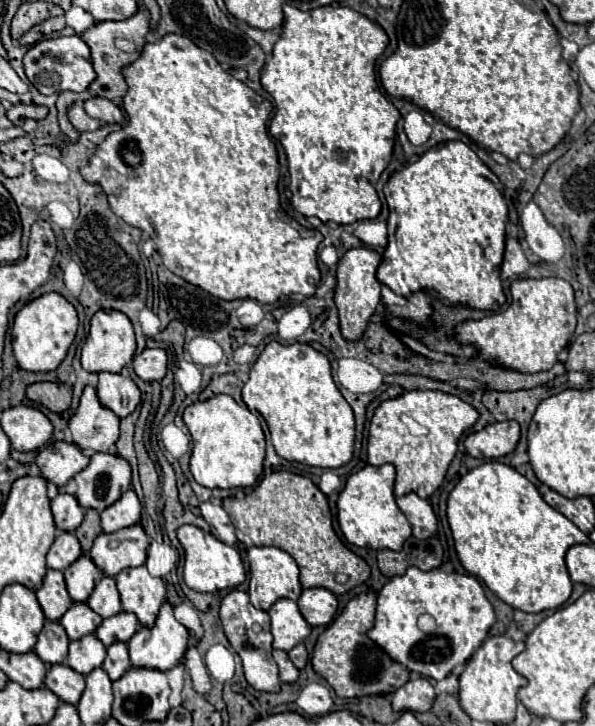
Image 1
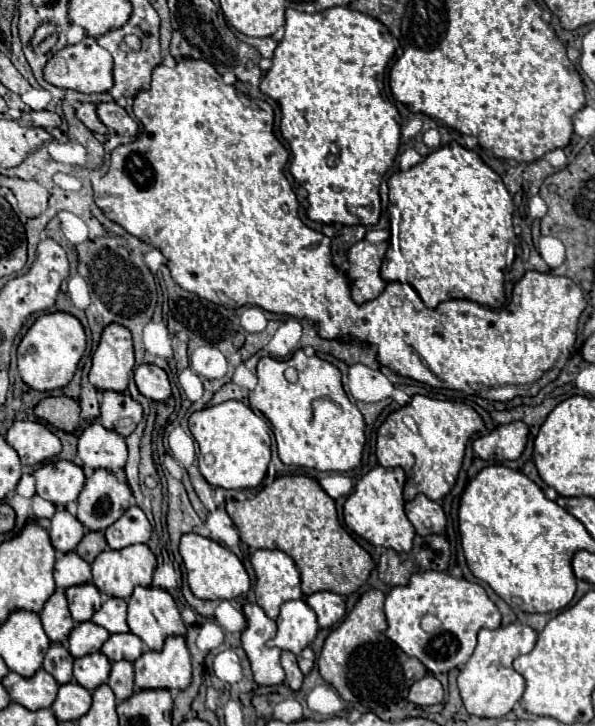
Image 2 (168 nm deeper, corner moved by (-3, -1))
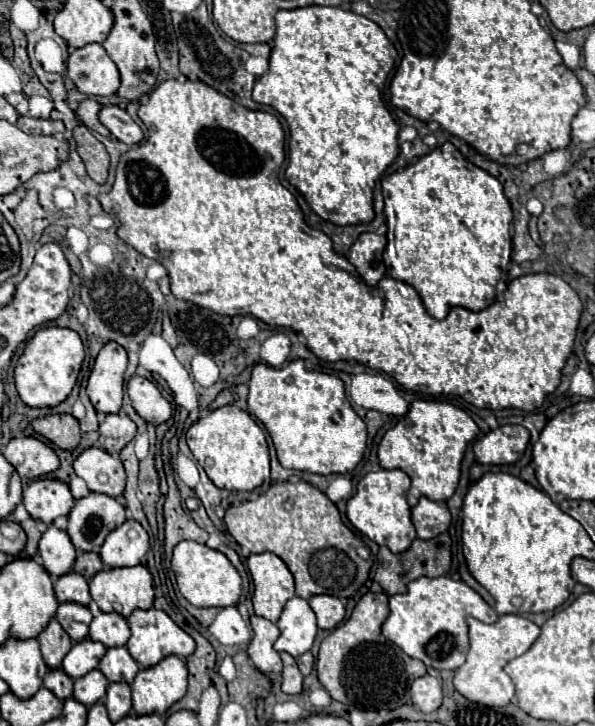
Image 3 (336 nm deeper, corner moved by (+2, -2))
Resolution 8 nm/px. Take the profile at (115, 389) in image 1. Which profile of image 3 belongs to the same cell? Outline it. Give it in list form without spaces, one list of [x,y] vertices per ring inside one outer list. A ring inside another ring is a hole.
[[[108,414],[100,424],[100,440],[96,446],[108,454],[120,454],[120,450],[134,438],[136,424],[126,414]]]

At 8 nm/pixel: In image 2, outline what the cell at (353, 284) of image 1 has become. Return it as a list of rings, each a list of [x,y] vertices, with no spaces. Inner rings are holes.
[[[367,239],[355,243],[349,249],[347,277],[349,277],[351,297],[357,305],[363,305],[365,301],[371,301],[383,293],[387,283],[379,277],[379,269],[385,251],[387,251],[387,243],[371,245]]]

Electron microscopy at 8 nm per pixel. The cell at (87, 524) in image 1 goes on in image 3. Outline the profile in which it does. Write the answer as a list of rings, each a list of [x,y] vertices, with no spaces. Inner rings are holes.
[[[78,554],[76,562],[74,562],[74,570],[78,574],[82,574],[86,580],[90,580],[102,568],[104,568],[104,564],[100,562],[100,556],[98,554]]]

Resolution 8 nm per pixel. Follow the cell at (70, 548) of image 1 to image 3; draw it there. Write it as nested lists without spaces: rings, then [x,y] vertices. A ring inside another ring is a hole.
[[[74,570],[72,574],[64,574],[64,578],[54,580],[54,592],[58,602],[76,602],[82,606],[88,606],[92,602],[86,578],[76,574]]]

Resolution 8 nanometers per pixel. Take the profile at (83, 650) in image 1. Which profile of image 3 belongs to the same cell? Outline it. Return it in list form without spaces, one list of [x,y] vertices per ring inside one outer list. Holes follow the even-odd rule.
[[[92,670],[84,678],[74,680],[74,700],[90,708],[104,700],[108,684],[110,682],[104,678],[104,674],[100,674],[100,670]]]

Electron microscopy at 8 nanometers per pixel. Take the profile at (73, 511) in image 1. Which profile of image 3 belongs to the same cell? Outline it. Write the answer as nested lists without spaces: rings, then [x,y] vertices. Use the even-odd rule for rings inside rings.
[[[54,526],[42,534],[38,542],[38,554],[42,558],[42,566],[50,576],[64,576],[72,570],[76,560],[76,548],[68,542],[68,534]]]

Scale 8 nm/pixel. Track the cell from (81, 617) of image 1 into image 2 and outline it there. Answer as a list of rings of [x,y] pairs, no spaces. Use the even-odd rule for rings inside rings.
[[[83,621],[73,627],[73,631],[67,637],[69,653],[73,657],[81,657],[85,653],[95,653],[101,649],[101,645],[107,641],[109,631],[95,625],[93,621]]]

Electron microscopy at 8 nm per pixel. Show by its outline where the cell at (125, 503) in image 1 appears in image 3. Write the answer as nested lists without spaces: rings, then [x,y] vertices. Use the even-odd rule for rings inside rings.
[[[126,520],[120,528],[108,534],[104,546],[100,548],[100,558],[106,568],[138,566],[150,548],[146,530],[136,520]]]

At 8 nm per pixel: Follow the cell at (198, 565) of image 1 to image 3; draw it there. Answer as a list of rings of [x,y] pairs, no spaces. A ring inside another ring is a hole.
[[[180,542],[174,548],[172,570],[176,574],[176,584],[178,584],[180,594],[192,606],[196,606],[196,608],[212,608],[212,606],[226,608],[226,606],[238,604],[238,598],[242,594],[242,578],[222,552],[212,550],[198,542]]]

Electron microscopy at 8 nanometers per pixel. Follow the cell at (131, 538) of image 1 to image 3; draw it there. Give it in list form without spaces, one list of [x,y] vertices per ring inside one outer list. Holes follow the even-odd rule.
[[[146,566],[102,570],[90,578],[90,594],[102,612],[118,612],[124,618],[136,608],[152,608],[155,600],[153,577]]]

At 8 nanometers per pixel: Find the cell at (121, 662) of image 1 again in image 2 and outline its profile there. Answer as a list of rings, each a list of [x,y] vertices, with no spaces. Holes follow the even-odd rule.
[[[125,659],[115,661],[111,665],[111,675],[109,675],[107,683],[119,701],[129,697],[135,691],[135,687],[133,687],[133,663],[125,661]]]

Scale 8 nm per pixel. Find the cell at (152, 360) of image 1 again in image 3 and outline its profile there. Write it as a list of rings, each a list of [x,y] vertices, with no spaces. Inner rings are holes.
[[[132,376],[128,382],[128,394],[134,410],[148,424],[162,424],[172,416],[172,404],[160,394],[160,390],[142,376]]]

